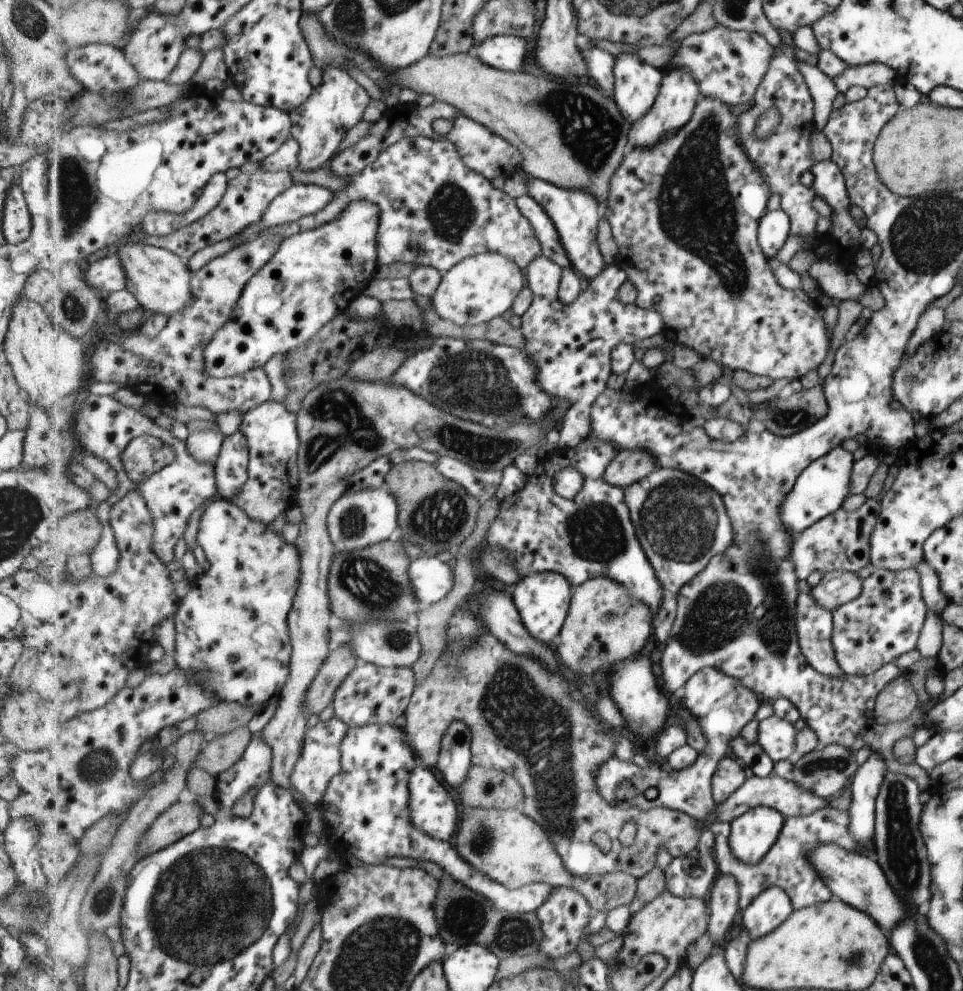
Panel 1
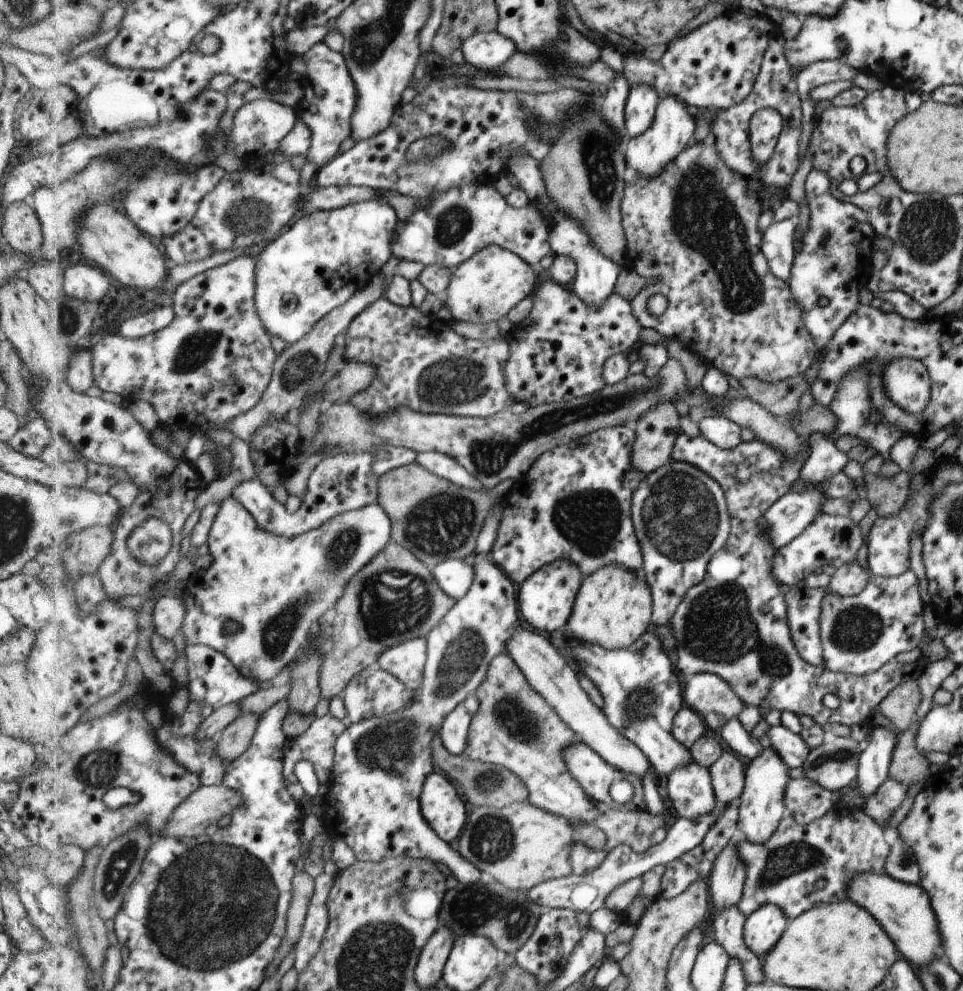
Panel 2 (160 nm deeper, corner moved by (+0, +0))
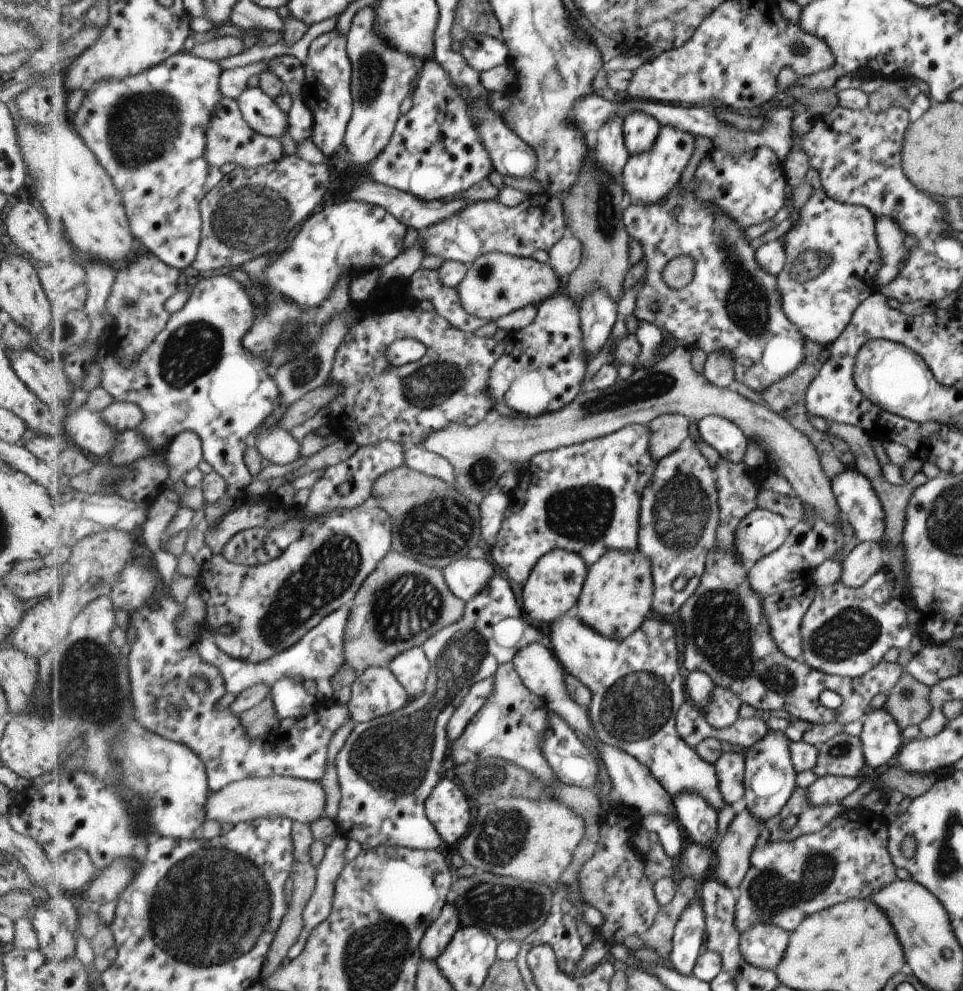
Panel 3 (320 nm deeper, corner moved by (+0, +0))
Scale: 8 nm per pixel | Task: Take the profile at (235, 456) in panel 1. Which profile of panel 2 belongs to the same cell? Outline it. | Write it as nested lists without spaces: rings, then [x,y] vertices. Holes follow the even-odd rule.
[[[383,443],[374,451],[341,453],[336,457],[323,459],[313,471],[307,487],[305,499],[294,513],[287,512],[284,504],[275,501],[263,484],[255,481],[240,483],[231,496],[235,497],[255,517],[255,523],[276,537],[302,535],[311,529],[320,527],[341,513],[362,509],[380,500],[380,480],[390,470],[410,465],[418,460],[418,452],[407,447],[398,447],[393,443]]]

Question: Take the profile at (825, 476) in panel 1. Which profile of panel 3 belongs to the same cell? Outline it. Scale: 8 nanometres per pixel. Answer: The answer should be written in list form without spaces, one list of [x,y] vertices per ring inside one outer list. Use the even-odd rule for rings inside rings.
[[[758,506],[751,511],[751,516],[743,515],[735,526],[733,534],[734,554],[745,570],[751,568],[762,556],[769,555],[781,546],[789,535],[783,524],[783,517]]]

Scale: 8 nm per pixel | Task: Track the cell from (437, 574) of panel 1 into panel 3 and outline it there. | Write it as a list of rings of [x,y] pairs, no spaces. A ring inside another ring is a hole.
[[[469,557],[449,563],[442,571],[449,588],[467,602],[483,591],[499,572],[494,563]]]

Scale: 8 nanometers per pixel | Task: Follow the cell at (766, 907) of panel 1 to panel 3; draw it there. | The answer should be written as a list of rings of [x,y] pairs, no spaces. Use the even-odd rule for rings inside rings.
[[[756,923],[740,934],[738,949],[743,960],[756,970],[775,970],[785,956],[789,934],[782,928]]]

